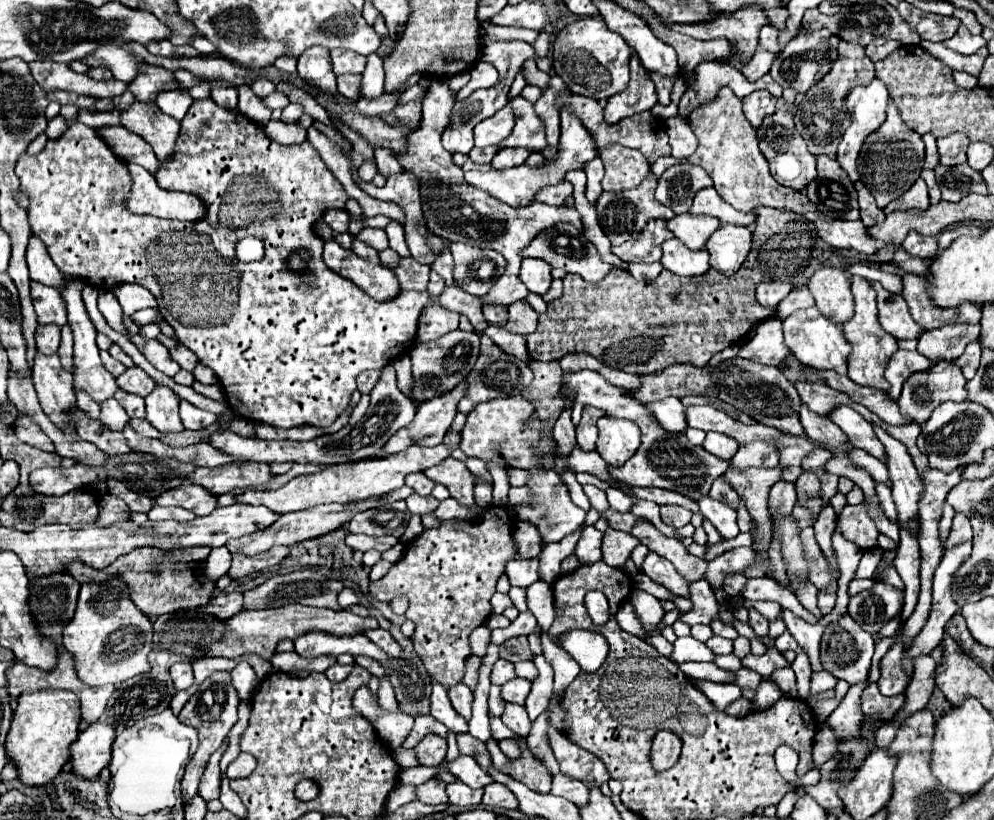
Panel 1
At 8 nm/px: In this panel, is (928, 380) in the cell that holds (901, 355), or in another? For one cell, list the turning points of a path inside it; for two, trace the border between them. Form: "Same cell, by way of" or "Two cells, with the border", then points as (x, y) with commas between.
Two cells, with the border (896, 400), (899, 400), (899, 397), (901, 397), (903, 385), (911, 375), (914, 375), (918, 372), (928, 371), (934, 364)

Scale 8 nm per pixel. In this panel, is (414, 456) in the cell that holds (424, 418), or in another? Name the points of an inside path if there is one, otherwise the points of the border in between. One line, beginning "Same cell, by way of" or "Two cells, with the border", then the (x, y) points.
Two cells, with the border (377, 456), (383, 458), (390, 454), (400, 453), (413, 445), (425, 447), (440, 445), (445, 435), (450, 431)

